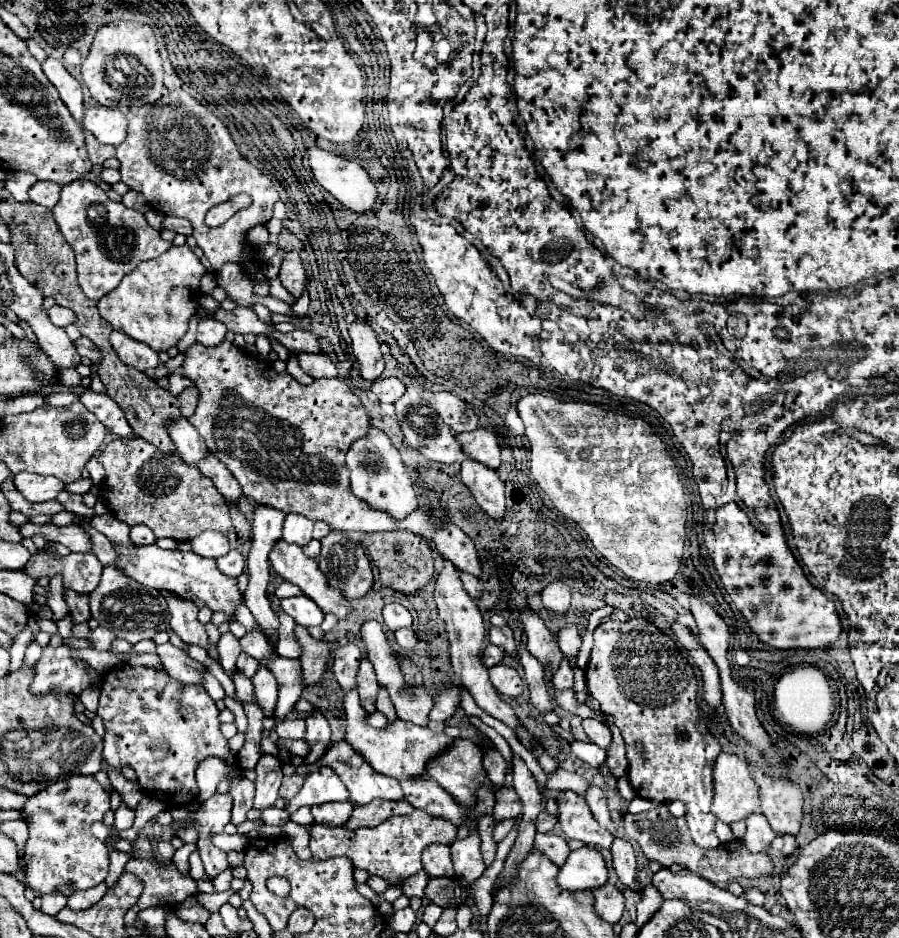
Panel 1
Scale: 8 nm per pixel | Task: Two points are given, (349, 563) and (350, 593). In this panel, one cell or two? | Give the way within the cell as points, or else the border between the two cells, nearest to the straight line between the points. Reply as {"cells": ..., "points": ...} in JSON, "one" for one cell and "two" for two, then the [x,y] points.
{"cells":"one","points":[[351,578]]}

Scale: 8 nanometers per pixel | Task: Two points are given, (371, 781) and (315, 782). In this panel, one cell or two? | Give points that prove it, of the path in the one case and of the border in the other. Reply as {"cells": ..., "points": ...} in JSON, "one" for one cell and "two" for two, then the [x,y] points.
{"cells":"two","points":[[305,775],[314,773],[314,771],[322,767],[330,767],[348,788],[349,800]]}

